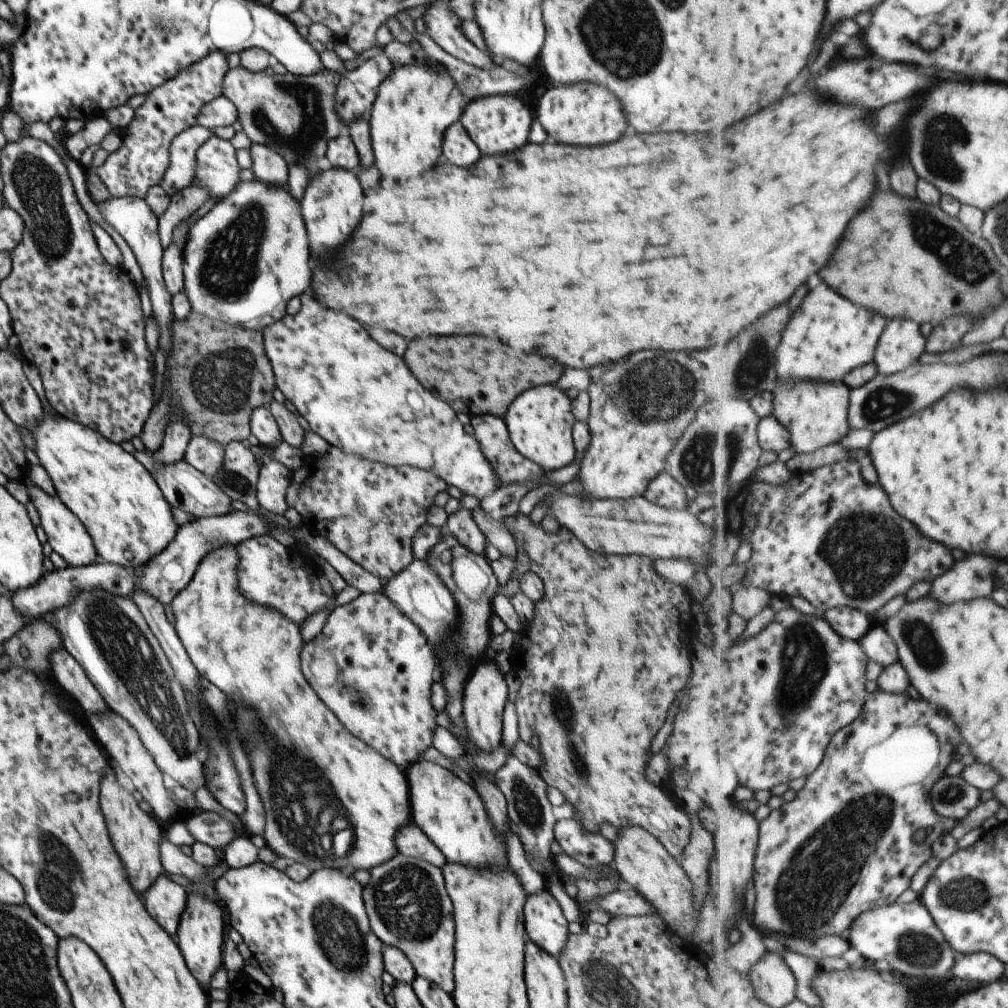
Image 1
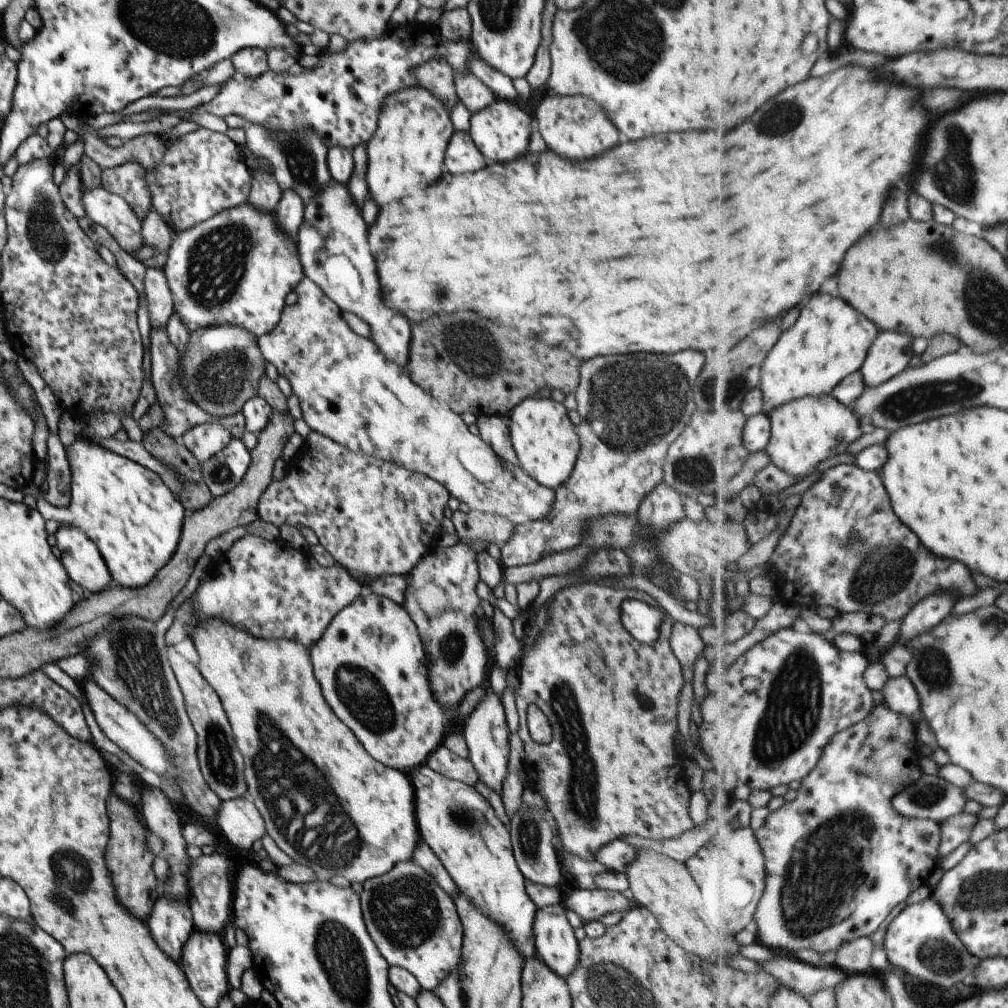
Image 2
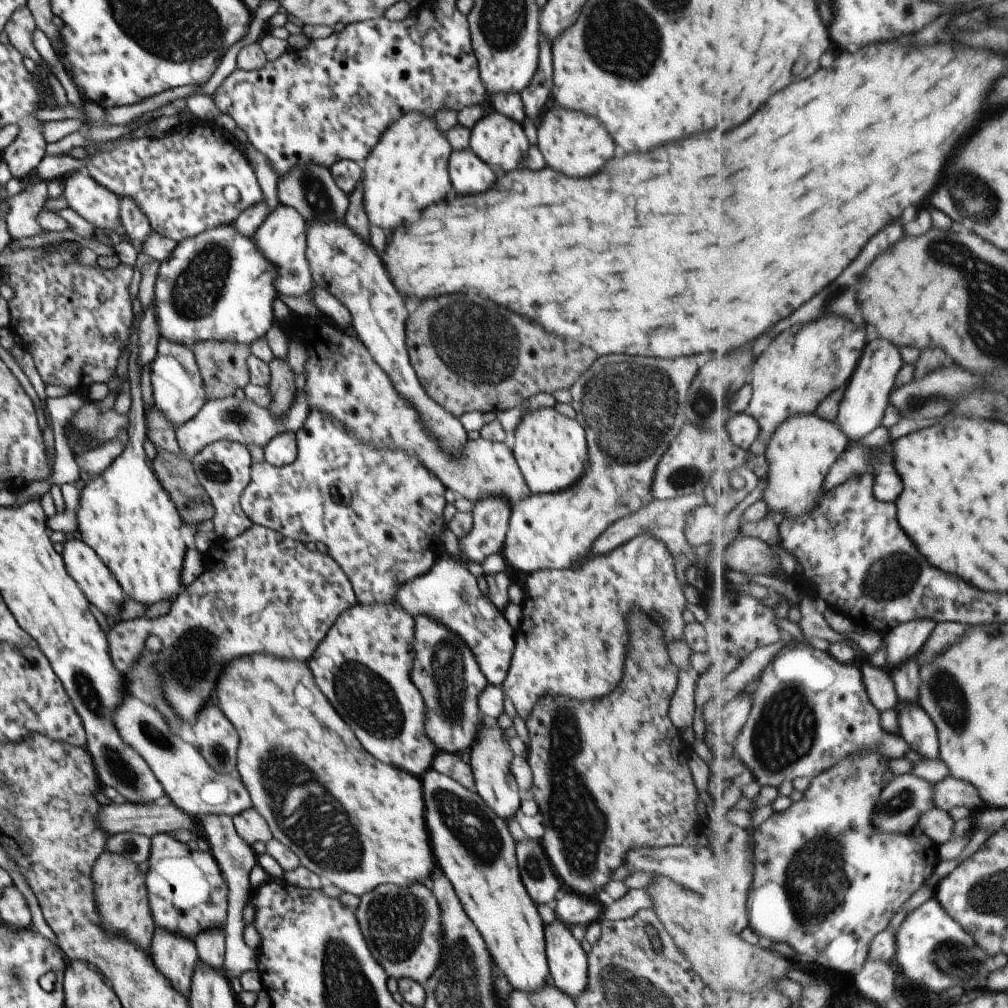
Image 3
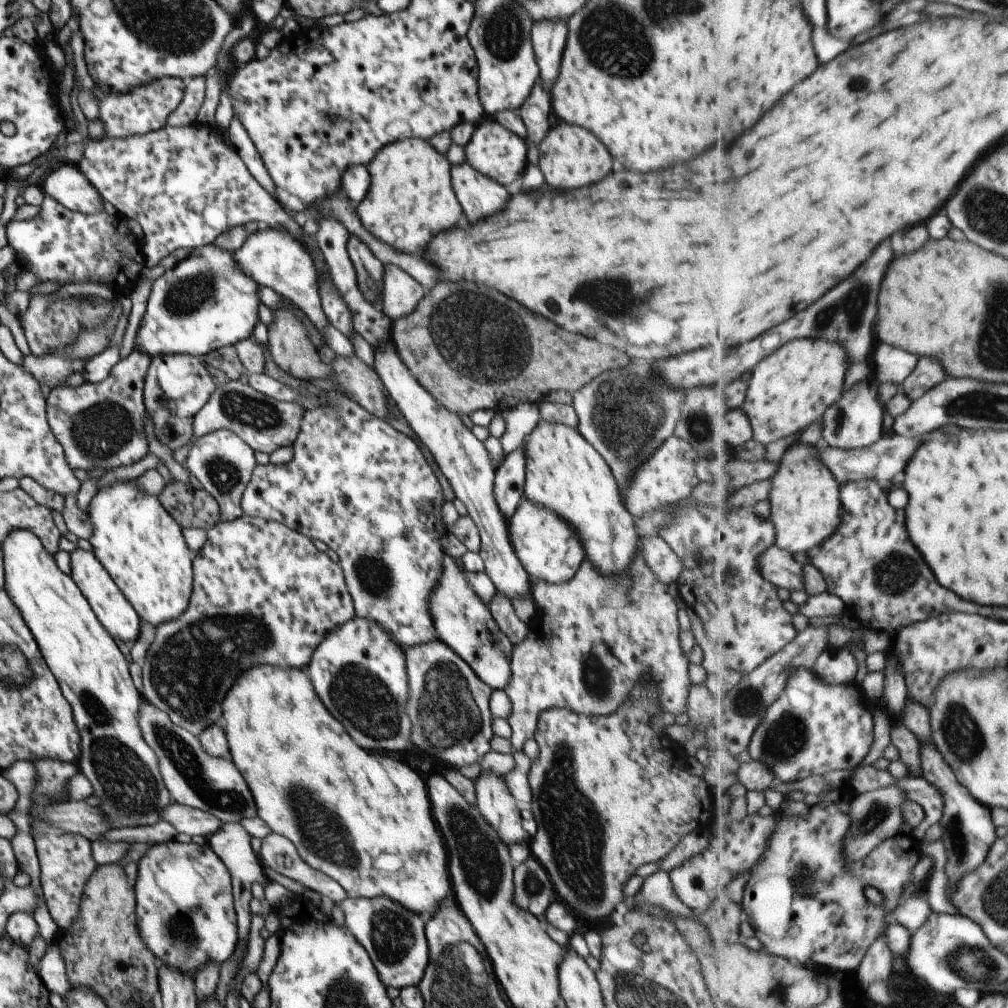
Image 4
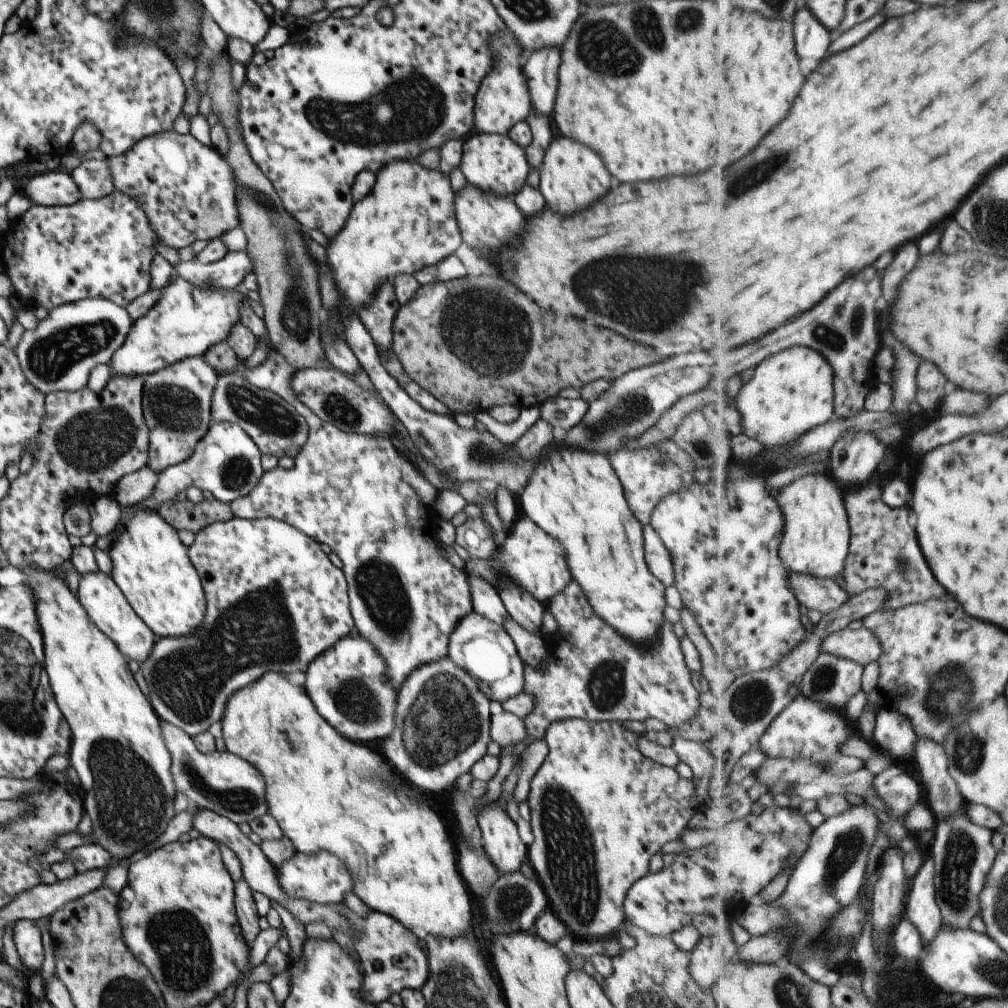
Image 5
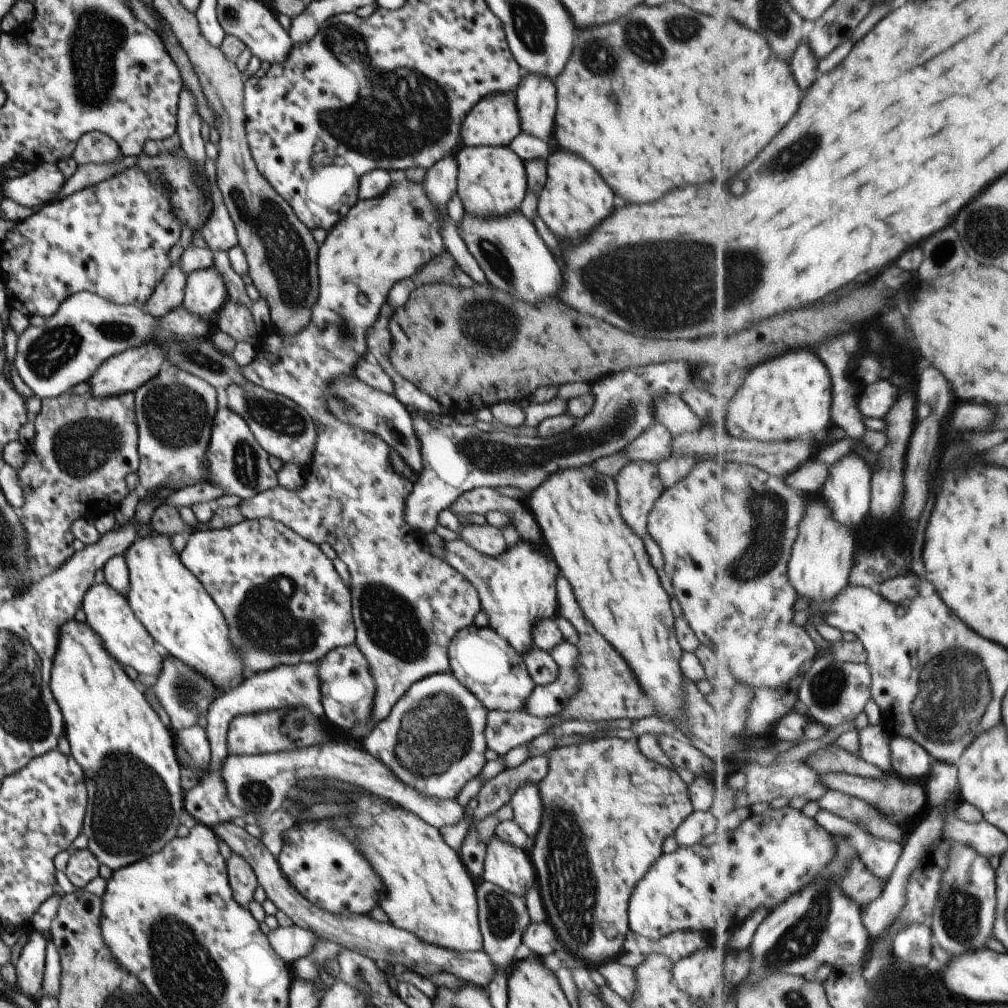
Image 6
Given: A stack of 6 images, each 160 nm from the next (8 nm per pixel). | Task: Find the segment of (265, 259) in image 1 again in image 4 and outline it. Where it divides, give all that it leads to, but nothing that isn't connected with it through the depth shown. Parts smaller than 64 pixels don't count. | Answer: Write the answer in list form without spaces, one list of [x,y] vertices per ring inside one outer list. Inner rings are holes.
[[[213,243],[206,244],[205,246],[194,248],[185,258],[177,261],[170,269],[164,270],[158,278],[152,281],[150,291],[146,300],[145,312],[138,328],[137,334],[134,338],[133,349],[146,352],[150,358],[155,355],[174,355],[174,354],[188,354],[194,357],[203,356],[212,350],[219,347],[234,345],[243,339],[249,339],[252,336],[253,327],[257,324],[257,306],[259,306],[259,297],[257,297],[258,284],[250,279],[238,266],[232,257],[232,253],[217,248]]]

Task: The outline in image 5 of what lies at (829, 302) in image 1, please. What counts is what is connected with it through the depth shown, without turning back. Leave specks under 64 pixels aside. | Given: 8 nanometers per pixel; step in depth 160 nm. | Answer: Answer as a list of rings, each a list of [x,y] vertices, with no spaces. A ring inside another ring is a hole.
[[[807,345],[789,347],[766,358],[751,374],[738,381],[735,386],[725,392],[726,397],[736,404],[743,417],[743,446],[761,446],[762,448],[777,447],[793,443],[800,436],[813,430],[815,426],[824,425],[835,418],[835,371],[822,352]]]

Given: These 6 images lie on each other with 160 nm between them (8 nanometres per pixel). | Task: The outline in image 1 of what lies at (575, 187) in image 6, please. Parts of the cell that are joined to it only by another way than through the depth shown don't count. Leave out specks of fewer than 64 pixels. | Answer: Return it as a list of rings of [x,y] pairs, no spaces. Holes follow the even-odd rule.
[[[566,84],[547,89],[537,102],[536,117],[543,130],[556,143],[573,146],[595,146],[617,140],[627,122],[621,112],[619,100],[604,86],[591,84]]]

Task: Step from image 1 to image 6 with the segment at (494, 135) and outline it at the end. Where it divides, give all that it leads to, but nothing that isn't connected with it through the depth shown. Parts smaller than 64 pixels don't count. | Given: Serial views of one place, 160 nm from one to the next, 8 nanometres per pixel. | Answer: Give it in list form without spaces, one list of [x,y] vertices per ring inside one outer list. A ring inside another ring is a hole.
[[[460,146],[453,155],[456,161],[456,194],[463,204],[464,213],[484,219],[497,215],[510,215],[519,210],[527,189],[524,162],[508,147]]]

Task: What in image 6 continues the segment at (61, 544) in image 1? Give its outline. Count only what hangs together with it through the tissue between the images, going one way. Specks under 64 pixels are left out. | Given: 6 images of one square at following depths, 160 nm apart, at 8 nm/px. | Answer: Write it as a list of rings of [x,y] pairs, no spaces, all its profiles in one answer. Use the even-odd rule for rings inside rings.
[[[93,583],[84,593],[81,606],[85,622],[99,635],[105,650],[121,666],[131,666],[137,674],[157,676],[162,658],[153,649],[154,640],[131,612],[126,598],[107,583]]]

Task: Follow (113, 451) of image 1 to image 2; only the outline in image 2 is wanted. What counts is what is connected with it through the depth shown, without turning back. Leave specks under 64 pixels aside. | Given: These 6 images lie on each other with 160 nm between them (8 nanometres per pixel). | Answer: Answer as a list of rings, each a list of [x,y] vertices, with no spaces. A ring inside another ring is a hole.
[[[82,430],[80,435],[76,435],[72,444],[64,447],[68,469],[70,470],[69,504],[65,508],[55,508],[54,506],[47,504],[44,500],[36,500],[36,511],[41,515],[41,518],[43,518],[44,521],[55,521],[59,524],[66,523],[83,532],[83,534],[97,547],[114,584],[117,584],[120,587],[129,587],[130,589],[144,587],[146,584],[150,583],[150,580],[155,576],[155,573],[170,560],[171,555],[175,552],[180,532],[182,531],[186,510],[182,507],[182,504],[174,498],[171,491],[163,484],[163,482],[161,482],[161,479],[154,472],[151,472],[148,468],[142,467],[135,461],[119,456],[118,454],[111,452],[109,449],[103,448],[101,445],[90,441],[88,439],[88,434],[89,432]],[[173,645],[166,646],[166,655],[176,683],[180,688],[187,716],[196,734],[198,765],[207,786],[220,801],[246,797],[247,785],[243,772],[244,762],[239,749],[236,747],[230,724],[219,697],[201,676],[201,673],[195,669],[195,666],[179,655]]]

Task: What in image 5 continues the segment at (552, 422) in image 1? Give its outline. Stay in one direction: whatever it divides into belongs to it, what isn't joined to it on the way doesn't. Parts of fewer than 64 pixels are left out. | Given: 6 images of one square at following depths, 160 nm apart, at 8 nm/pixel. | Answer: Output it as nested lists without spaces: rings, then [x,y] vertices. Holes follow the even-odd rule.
[[[553,447],[547,450],[544,449],[546,457],[539,461],[530,472],[526,485],[519,492],[519,509],[520,514],[527,515],[533,523],[536,524],[545,534],[557,538],[565,550],[565,556],[567,556],[567,566],[569,566],[569,572],[573,576],[575,582],[579,582],[581,590],[585,592],[593,612],[605,620],[613,630],[617,630],[621,636],[629,636],[629,640],[640,647],[653,648],[656,636],[658,635],[658,628],[663,620],[663,608],[665,608],[665,600],[663,599],[664,586],[653,576],[644,561],[643,556],[643,539],[642,539],[642,527],[643,525],[631,514],[629,507],[627,506],[623,489],[619,479],[616,477],[614,470],[609,464],[608,458],[603,453],[596,453],[593,451],[580,451],[573,447]]]

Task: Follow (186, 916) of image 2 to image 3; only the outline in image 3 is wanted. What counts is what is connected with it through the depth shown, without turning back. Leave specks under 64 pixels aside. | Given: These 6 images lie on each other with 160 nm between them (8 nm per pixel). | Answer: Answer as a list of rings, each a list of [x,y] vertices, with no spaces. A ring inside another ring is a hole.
[[[154,927],[148,952],[155,968],[180,995],[188,998],[190,978],[198,956],[190,938]]]

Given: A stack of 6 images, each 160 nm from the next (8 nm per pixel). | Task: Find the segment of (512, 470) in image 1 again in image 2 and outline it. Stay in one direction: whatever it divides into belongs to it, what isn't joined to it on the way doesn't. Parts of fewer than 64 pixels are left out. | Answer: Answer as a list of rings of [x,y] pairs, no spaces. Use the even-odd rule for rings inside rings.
[[[477,416],[476,426],[479,438],[504,463],[519,466],[515,451],[508,435],[508,423],[503,416]]]

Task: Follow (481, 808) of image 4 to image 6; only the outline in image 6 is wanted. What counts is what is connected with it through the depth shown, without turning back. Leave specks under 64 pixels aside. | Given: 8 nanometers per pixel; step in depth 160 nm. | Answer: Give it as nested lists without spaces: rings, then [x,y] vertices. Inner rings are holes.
[[[495,835],[485,846],[483,881],[524,898],[526,891],[535,885],[536,879],[527,852],[501,841]]]

